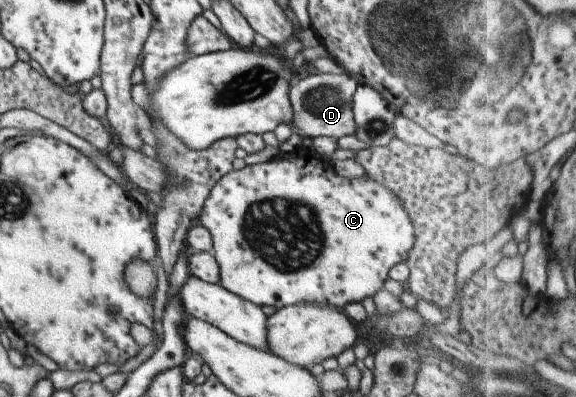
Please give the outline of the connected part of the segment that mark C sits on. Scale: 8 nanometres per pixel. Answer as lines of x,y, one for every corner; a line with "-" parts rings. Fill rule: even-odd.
300,144
298,150
292,150
292,152
294,152
294,155
290,157
277,153
275,157
263,163
244,165
241,169
233,168
224,176
221,176
207,194
198,216
198,222
208,230
211,237
211,253
216,260
219,272
218,286
222,286
230,294
234,294
234,296
238,296
258,307
266,305
280,309
306,302
334,306
334,308
344,310
344,306
348,302
360,303
364,298
371,298
378,290
383,289
388,270
394,264
406,261
408,250
414,244
412,224
410,224
410,218
408,218
406,210
402,208
402,201
399,196
382,183
376,182
366,174
351,179
339,176
326,160
322,160
321,156
316,154
312,147
306,148

